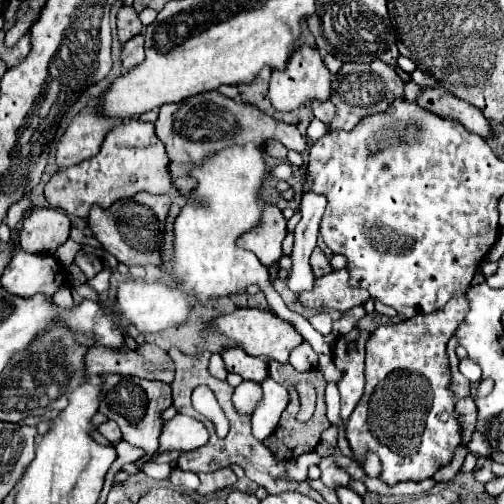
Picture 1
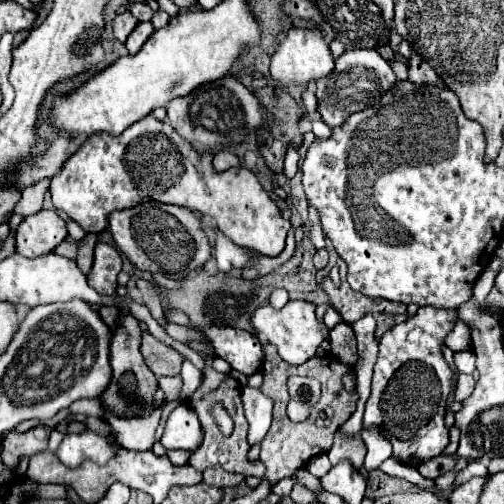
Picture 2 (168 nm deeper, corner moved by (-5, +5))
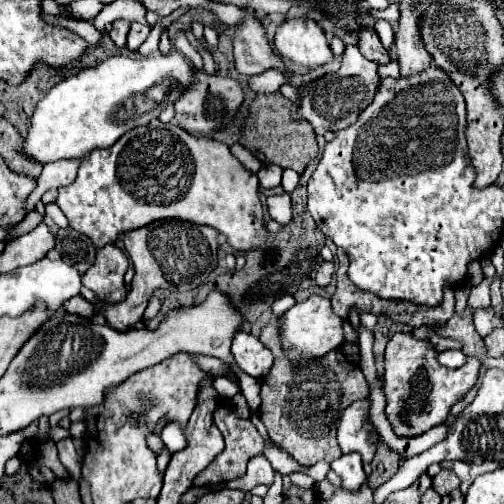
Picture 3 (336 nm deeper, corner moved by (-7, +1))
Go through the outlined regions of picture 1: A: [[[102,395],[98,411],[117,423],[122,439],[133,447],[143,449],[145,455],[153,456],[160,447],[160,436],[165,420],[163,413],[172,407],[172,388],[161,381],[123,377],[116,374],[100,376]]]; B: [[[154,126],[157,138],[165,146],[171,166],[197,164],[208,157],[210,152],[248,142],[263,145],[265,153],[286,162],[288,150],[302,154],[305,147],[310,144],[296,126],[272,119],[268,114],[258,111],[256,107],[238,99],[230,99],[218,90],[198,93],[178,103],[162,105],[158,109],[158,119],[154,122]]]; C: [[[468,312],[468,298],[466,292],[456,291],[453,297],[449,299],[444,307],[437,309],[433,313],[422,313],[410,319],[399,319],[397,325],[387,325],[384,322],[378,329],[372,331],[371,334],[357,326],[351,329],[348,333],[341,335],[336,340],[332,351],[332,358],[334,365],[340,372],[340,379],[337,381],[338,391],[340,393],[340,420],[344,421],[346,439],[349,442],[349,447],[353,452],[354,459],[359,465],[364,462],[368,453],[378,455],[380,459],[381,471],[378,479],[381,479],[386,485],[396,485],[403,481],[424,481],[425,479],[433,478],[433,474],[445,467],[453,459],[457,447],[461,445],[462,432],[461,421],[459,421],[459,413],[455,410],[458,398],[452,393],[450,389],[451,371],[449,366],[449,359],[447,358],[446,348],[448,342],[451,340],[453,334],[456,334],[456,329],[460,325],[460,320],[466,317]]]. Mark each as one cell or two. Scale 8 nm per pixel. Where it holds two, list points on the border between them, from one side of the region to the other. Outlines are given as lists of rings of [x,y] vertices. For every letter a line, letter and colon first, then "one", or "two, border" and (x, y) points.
A: one
B: two, border (262, 144), (268, 140), (275, 140), (279, 141), (287, 150)
C: two, border (370, 334), (365, 343), (365, 383), (363, 392), (354, 409), (344, 421)

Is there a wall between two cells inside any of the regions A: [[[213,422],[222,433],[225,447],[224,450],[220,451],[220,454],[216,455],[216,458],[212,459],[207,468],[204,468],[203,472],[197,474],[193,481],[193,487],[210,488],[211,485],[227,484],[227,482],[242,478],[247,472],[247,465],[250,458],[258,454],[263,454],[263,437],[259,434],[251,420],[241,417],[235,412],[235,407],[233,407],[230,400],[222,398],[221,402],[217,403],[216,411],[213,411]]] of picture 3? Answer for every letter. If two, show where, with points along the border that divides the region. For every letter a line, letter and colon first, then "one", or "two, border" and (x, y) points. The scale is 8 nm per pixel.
A: one

